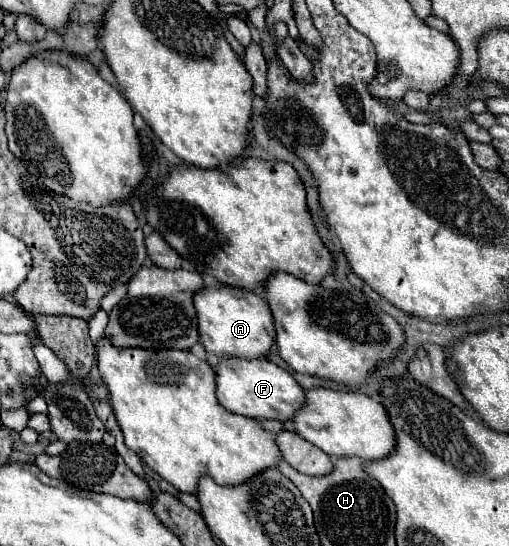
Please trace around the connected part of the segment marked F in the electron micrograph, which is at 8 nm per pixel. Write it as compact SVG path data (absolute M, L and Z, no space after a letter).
M228 358L222 360L216 370L216 396L224 408L236 412L246 418L264 418L264 420L292 420L298 410L306 404L304 388L294 380L290 372L276 366L270 360L242 360L242 358Z

